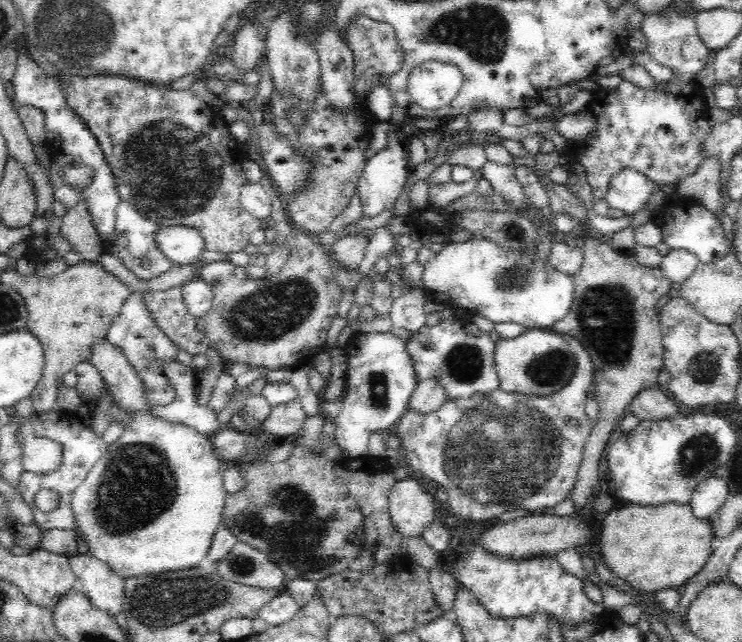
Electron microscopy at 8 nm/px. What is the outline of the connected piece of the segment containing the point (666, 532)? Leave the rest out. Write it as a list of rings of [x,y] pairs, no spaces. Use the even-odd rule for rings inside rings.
[[[628,504],[620,510],[610,512],[602,526],[602,552],[606,558],[606,564],[612,568],[612,574],[628,580],[630,590],[634,592],[648,592],[654,594],[658,590],[666,588],[680,588],[688,580],[692,580],[704,566],[708,564],[710,556],[714,554],[714,528],[712,528],[712,516],[698,518],[692,514],[690,504],[658,504],[658,506],[644,506],[644,504]]]

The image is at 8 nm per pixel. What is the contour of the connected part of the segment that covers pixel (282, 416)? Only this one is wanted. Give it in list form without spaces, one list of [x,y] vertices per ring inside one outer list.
[[[300,400],[276,406],[268,414],[268,418],[262,422],[264,434],[272,436],[272,438],[278,438],[278,440],[292,440],[304,428],[306,418],[308,416],[304,414],[304,410],[300,406]]]

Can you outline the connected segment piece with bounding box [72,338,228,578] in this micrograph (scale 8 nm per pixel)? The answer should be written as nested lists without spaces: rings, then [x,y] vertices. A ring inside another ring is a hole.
[[[108,338],[94,340],[90,364],[100,370],[100,376],[108,384],[112,398],[116,398],[116,402],[132,414],[134,422],[124,430],[118,442],[108,446],[106,454],[86,476],[84,484],[76,488],[76,494],[72,498],[76,526],[80,526],[78,536],[86,538],[88,556],[100,558],[122,578],[158,574],[164,570],[176,572],[198,568],[198,564],[208,558],[216,530],[222,524],[224,502],[228,496],[222,482],[222,460],[212,450],[212,442],[208,436],[198,434],[190,426],[170,424],[148,414],[150,406],[146,400],[144,380],[136,374],[122,350]]]

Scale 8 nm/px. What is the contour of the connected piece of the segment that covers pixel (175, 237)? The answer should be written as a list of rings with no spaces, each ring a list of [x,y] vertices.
[[[158,228],[156,232],[156,244],[162,250],[162,254],[174,264],[174,266],[196,266],[196,258],[204,250],[202,236],[194,228]]]

